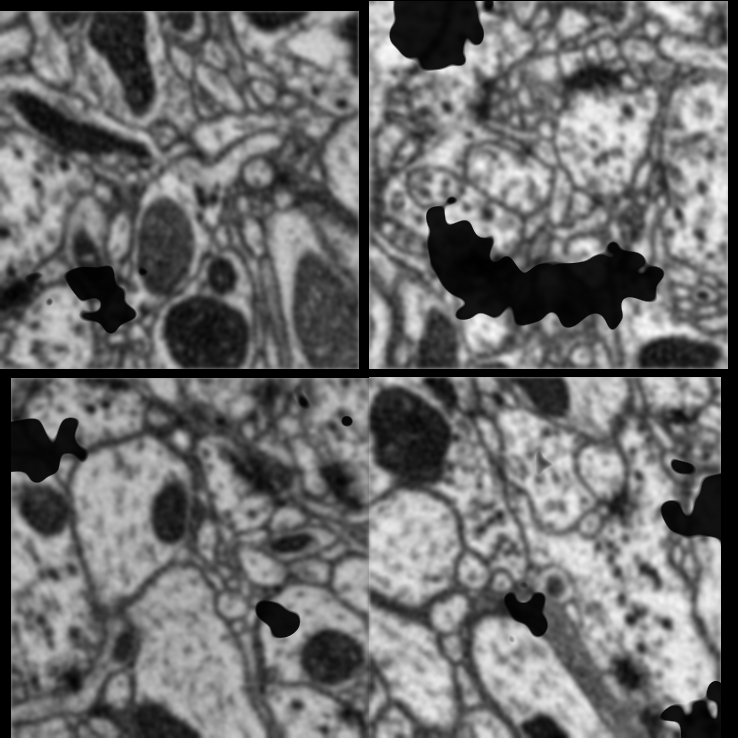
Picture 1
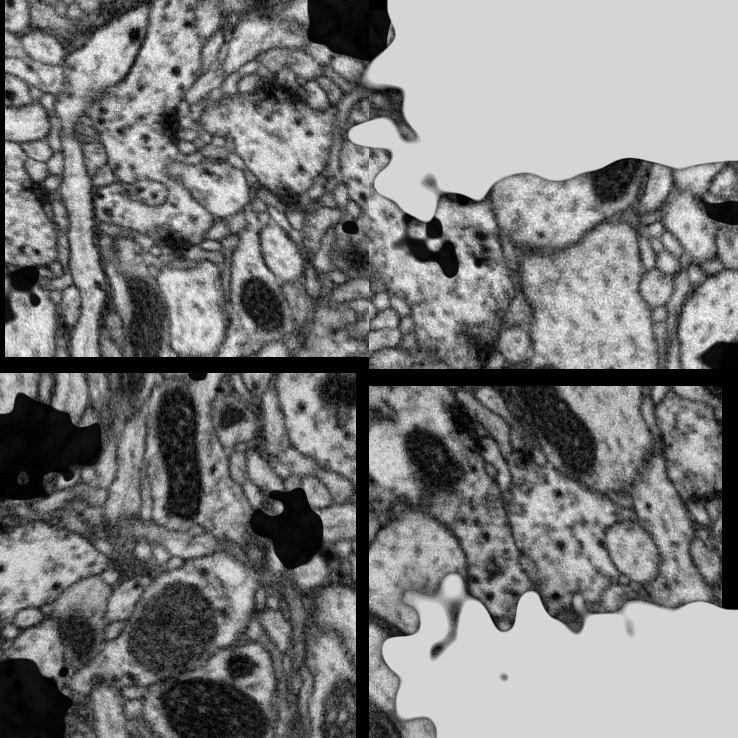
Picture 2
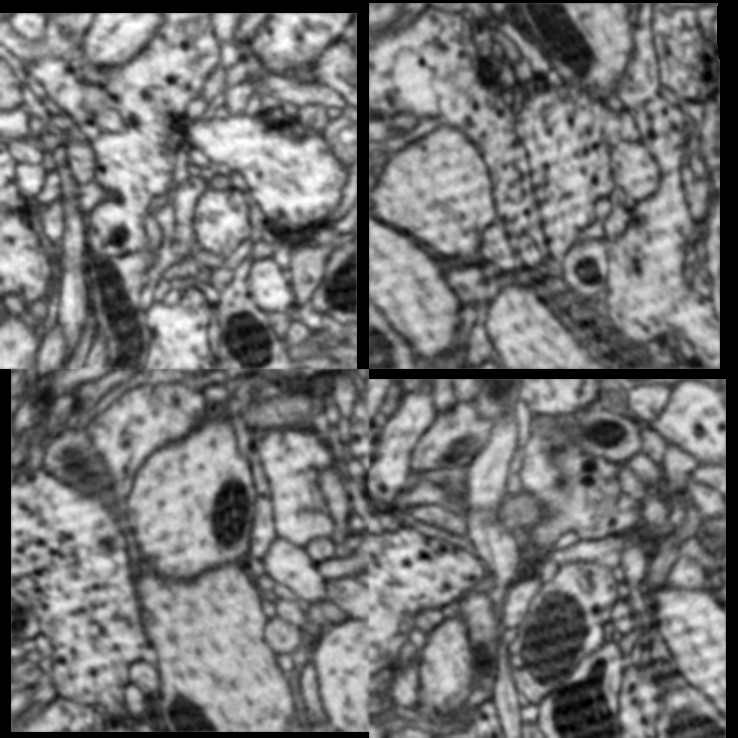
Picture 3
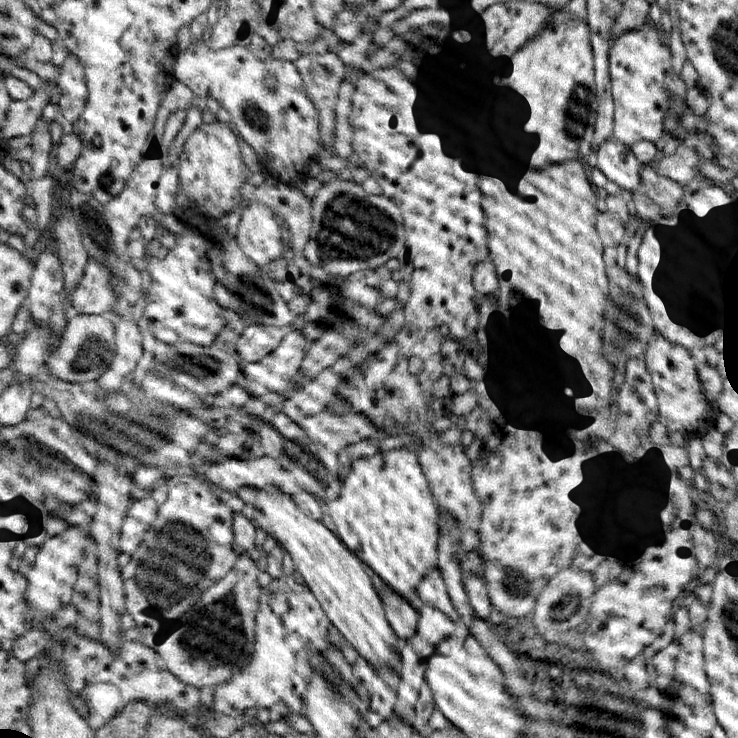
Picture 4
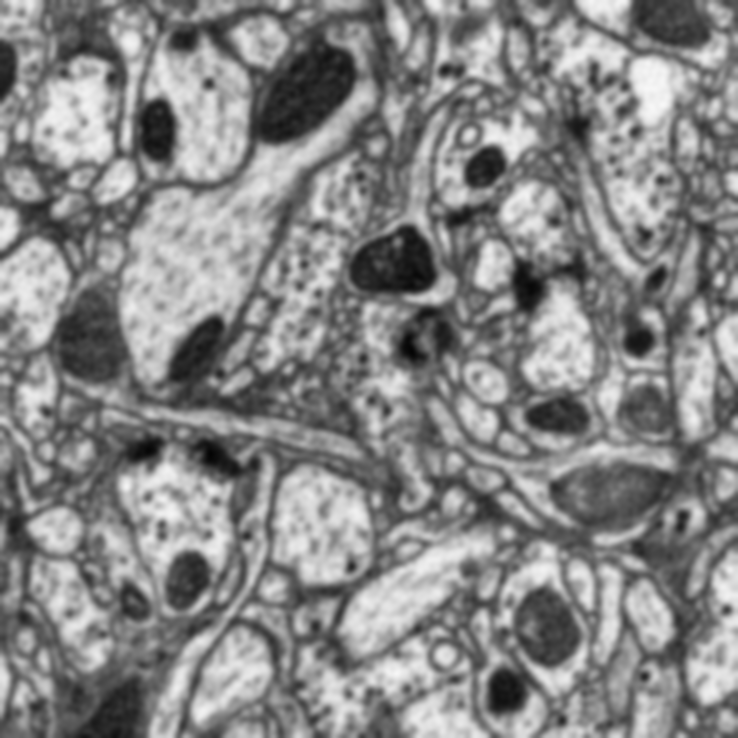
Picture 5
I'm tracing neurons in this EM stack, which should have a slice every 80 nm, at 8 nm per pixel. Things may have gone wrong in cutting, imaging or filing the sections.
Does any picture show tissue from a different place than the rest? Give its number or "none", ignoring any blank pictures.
none

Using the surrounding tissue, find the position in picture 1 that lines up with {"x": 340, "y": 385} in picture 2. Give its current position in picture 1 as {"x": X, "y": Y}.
{"x": 675, "y": 358}

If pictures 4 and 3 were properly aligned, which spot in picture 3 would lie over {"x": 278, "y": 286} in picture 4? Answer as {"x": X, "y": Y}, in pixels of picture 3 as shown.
{"x": 275, "y": 331}

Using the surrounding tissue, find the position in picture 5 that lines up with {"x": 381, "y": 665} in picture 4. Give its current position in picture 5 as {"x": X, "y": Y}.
{"x": 325, "y": 681}

